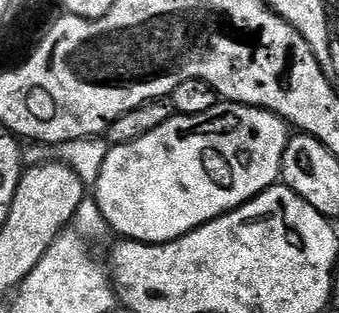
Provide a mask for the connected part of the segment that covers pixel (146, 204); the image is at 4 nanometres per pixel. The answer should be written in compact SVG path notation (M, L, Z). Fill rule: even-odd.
M220 103L216 107L212 107L212 111L204 111L204 115L196 115L195 117L175 115L168 119L168 123L156 127L156 131L151 131L148 135L136 139L136 143L111 145L108 159L104 159L104 167L100 167L100 179L92 187L92 197L94 193L93 200L100 207L107 226L111 230L115 229L116 232L122 233L118 235L131 241L146 241L150 245L162 245L165 241L174 241L194 229L199 229L200 226L206 225L209 221L215 221L217 217L222 217L231 209L238 209L245 201L250 201L257 193L262 193L275 184L282 171L282 156L287 140L288 126L282 118L266 109L257 109L251 105Z

